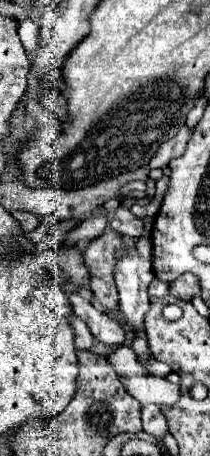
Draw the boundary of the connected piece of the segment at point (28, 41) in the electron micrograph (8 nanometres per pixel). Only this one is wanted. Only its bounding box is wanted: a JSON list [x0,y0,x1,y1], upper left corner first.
[18,20,38,56]

